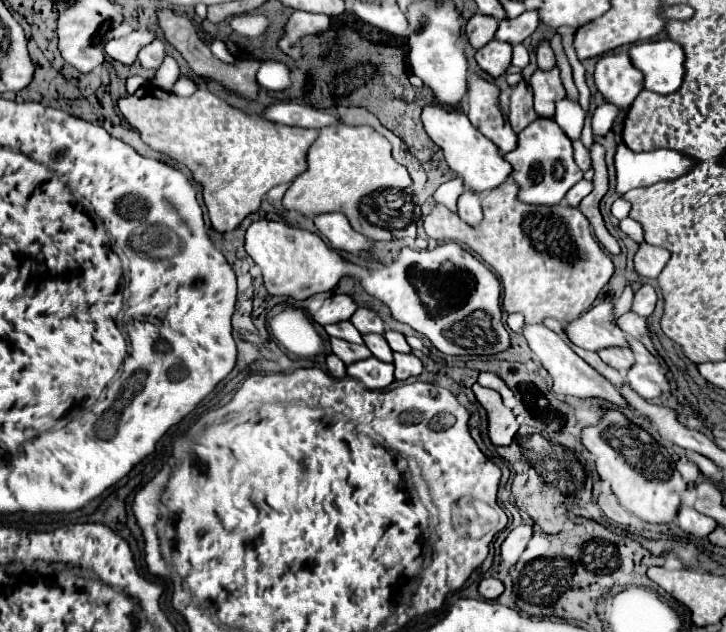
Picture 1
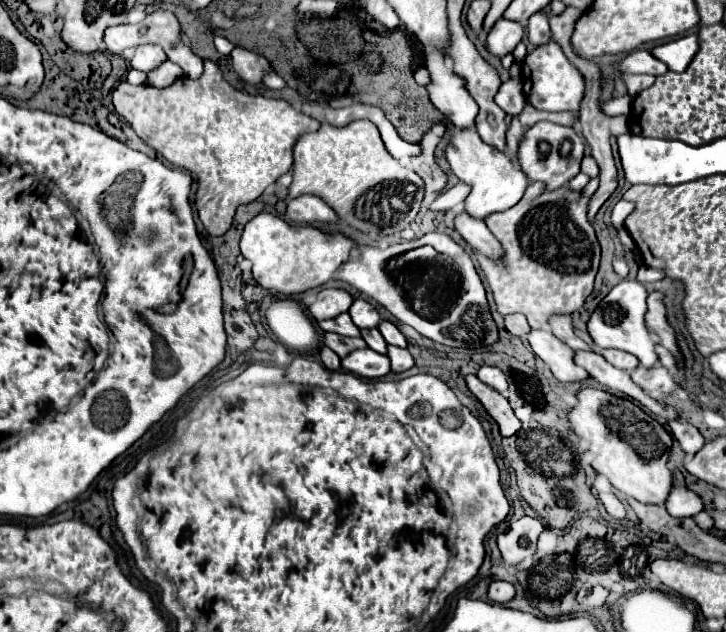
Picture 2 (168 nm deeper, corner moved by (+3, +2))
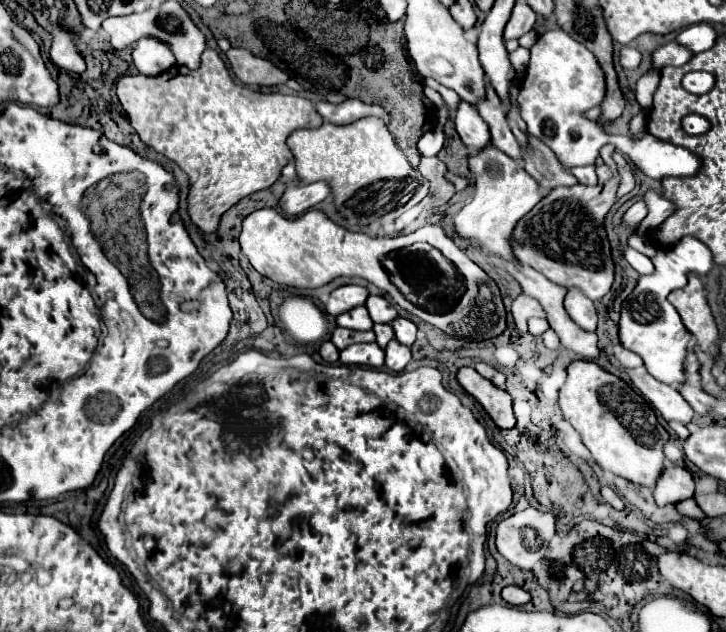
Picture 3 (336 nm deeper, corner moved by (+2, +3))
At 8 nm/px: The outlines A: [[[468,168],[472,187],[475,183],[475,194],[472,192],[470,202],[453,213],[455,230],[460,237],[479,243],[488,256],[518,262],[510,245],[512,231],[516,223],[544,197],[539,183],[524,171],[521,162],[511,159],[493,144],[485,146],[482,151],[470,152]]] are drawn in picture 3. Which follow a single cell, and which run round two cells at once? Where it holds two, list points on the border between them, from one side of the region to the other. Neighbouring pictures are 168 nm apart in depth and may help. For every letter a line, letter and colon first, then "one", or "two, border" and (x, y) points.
A: one

